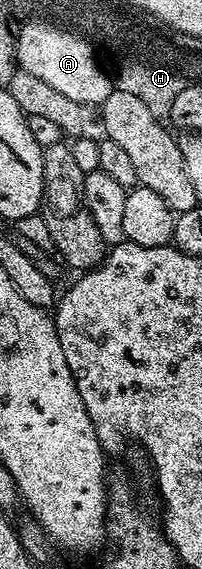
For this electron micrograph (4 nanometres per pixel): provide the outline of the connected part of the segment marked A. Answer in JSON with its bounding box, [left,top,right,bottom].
[19,27,112,105]

